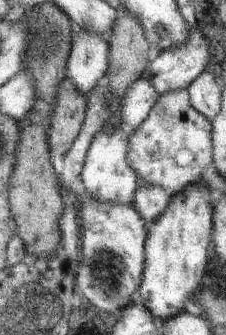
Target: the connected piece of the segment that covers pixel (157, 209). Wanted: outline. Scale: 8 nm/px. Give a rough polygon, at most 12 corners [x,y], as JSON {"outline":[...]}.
{"outline":[[138,179],[133,206],[153,223],[171,205],[171,195],[159,185]]}

